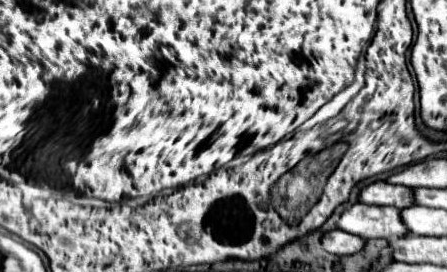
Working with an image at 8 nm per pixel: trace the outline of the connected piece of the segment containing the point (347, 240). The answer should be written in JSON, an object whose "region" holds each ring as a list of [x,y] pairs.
{"region":[[[341,229],[329,231],[323,237],[323,247],[329,253],[337,253],[337,255],[355,255],[365,247],[365,239]]]}

